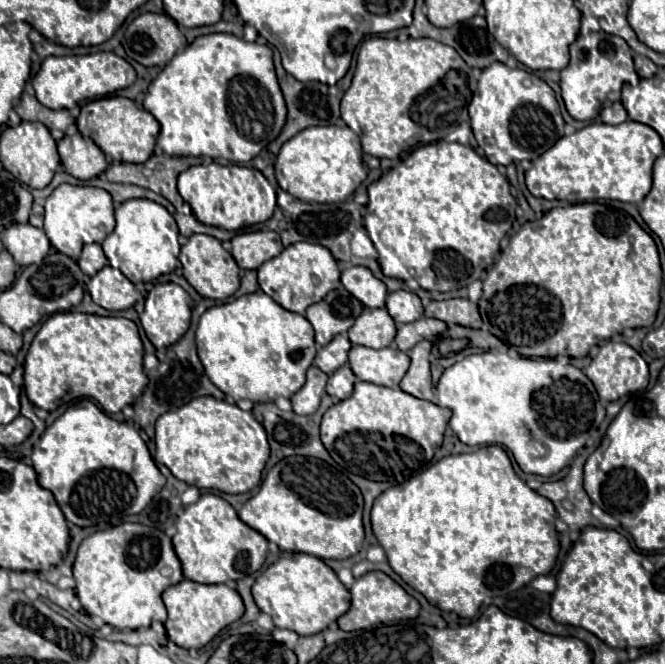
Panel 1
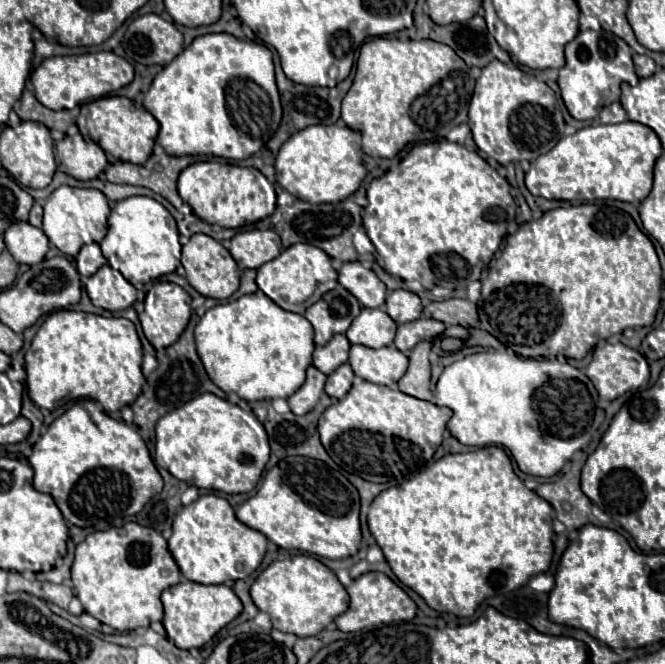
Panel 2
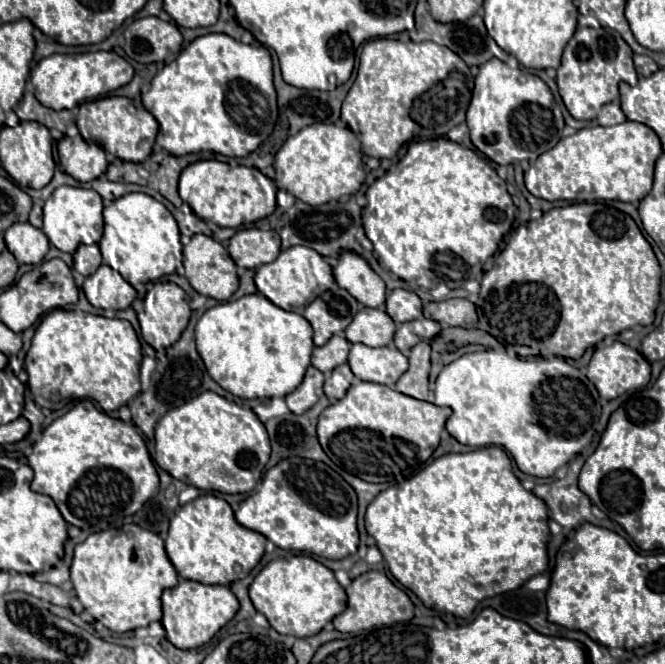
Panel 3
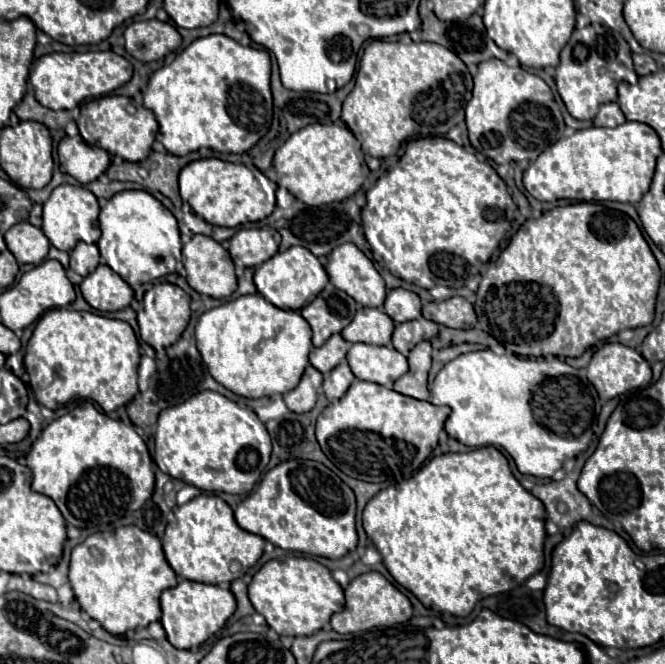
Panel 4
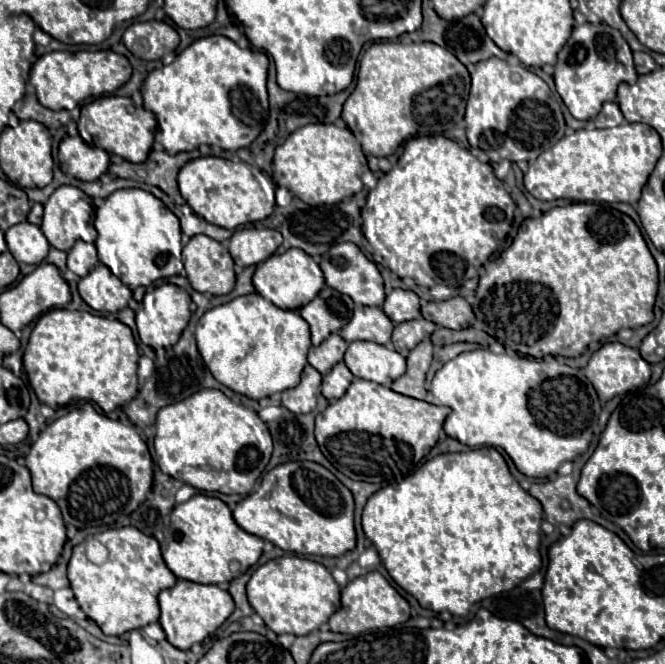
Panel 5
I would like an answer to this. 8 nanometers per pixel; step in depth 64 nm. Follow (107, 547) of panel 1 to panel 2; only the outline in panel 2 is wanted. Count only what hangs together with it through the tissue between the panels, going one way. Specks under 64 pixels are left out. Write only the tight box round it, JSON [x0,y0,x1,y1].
[72,522,180,632]

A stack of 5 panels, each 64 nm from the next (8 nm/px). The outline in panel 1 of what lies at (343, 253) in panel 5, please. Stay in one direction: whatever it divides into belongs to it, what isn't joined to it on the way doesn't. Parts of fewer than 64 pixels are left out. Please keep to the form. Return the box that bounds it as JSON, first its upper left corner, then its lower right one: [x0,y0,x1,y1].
[342,266,388,308]

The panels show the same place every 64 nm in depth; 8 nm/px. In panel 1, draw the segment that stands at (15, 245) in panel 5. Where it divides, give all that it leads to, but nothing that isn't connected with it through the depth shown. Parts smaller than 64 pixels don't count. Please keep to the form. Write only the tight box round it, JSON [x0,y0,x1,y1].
[2,224,50,266]

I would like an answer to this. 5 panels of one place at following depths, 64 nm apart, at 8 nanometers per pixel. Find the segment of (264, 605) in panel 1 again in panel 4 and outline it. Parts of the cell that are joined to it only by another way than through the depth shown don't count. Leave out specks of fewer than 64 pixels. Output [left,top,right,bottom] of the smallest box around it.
[248,556,344,636]

